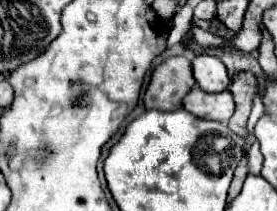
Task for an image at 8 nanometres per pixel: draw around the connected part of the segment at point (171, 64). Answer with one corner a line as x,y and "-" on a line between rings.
173,56
161,62
149,80
145,90
147,110
179,110
185,94
195,86
191,74
191,62
185,56

